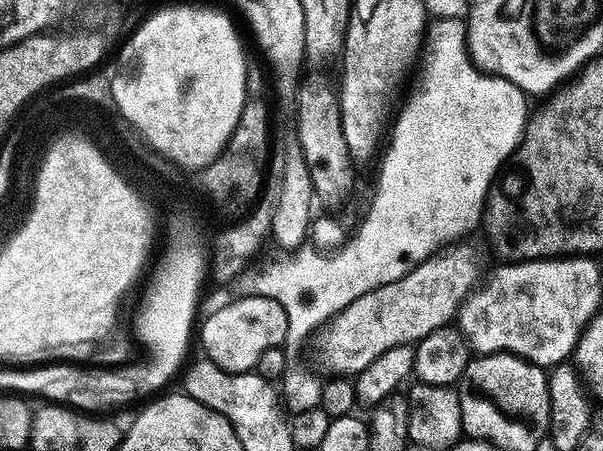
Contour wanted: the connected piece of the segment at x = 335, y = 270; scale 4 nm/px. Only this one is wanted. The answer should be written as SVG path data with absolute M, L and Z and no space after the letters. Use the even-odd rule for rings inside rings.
M446 16L429 25L420 68L421 64L418 85L407 98L406 105L403 108L401 105L393 121L374 201L366 212L366 221L355 230L354 237L351 235L337 251L329 254L311 246L302 246L293 254L284 255L283 260L272 261L267 268L250 270L250 280L246 280L246 284L254 284L254 288L262 288L262 292L270 292L268 298L280 302L287 311L290 344L300 352L303 347L298 345L298 341L306 344L326 321L344 310L344 306L356 302L360 294L368 294L388 282L404 278L404 274L411 272L417 264L461 241L458 239L468 235L474 227L477 229L482 223L482 210L486 207L486 195L494 184L494 177L518 149L518 143L526 132L527 93L503 76L491 76L474 65L470 49L466 47L465 19ZM298 268L306 268L306 288L298 288Z

